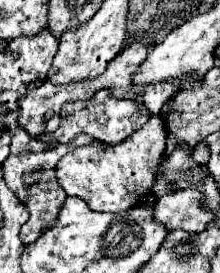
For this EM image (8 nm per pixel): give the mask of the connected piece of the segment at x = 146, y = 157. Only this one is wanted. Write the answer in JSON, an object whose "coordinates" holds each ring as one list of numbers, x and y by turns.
{"coordinates":[[152,116,144,128,128,136,116,146,106,146,96,142,92,146,74,148,68,152,56,166,56,176,68,196,82,198,96,212,122,212,144,196,150,194,150,188,156,178,156,164,166,150,166,128,160,116]]}

